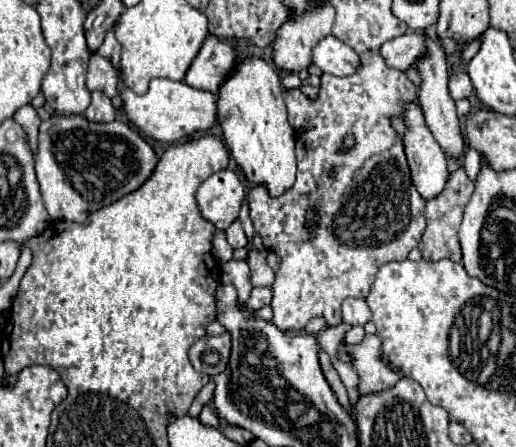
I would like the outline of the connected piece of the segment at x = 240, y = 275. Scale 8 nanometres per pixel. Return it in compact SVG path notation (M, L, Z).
M230 260L230 262L222 264L222 268L220 268L220 280L226 282L226 284L232 284L238 290L238 300L242 304L248 300L248 294L252 292L248 262Z

